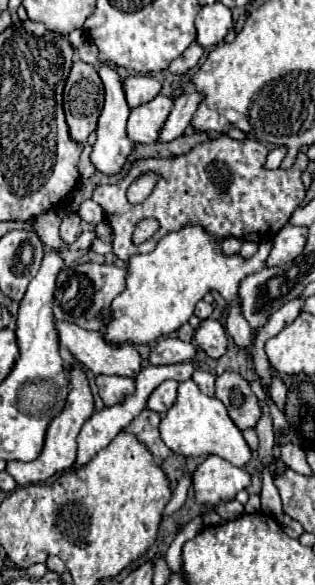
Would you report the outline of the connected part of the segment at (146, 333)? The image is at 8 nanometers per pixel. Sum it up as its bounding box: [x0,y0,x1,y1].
[106,225,272,349]

